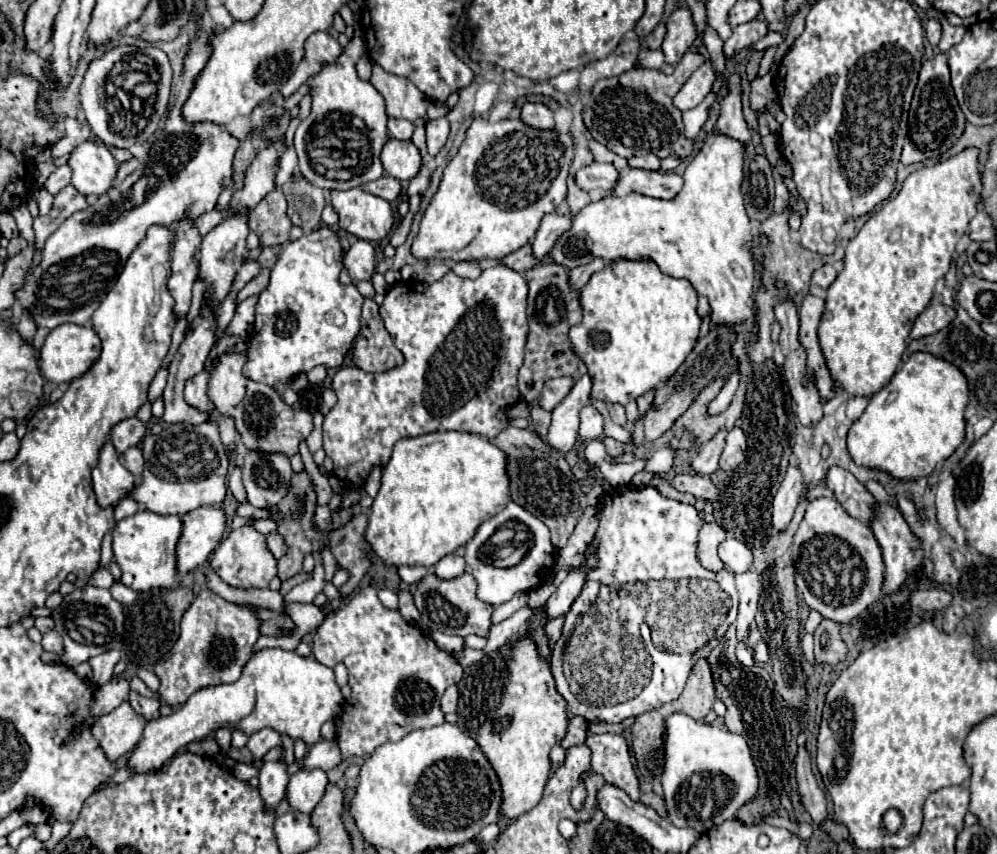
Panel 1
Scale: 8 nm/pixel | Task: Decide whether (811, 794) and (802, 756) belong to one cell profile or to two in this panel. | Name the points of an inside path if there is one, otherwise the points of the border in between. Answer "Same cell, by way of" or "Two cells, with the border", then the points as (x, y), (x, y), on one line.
Same cell, by way of (806, 790)

